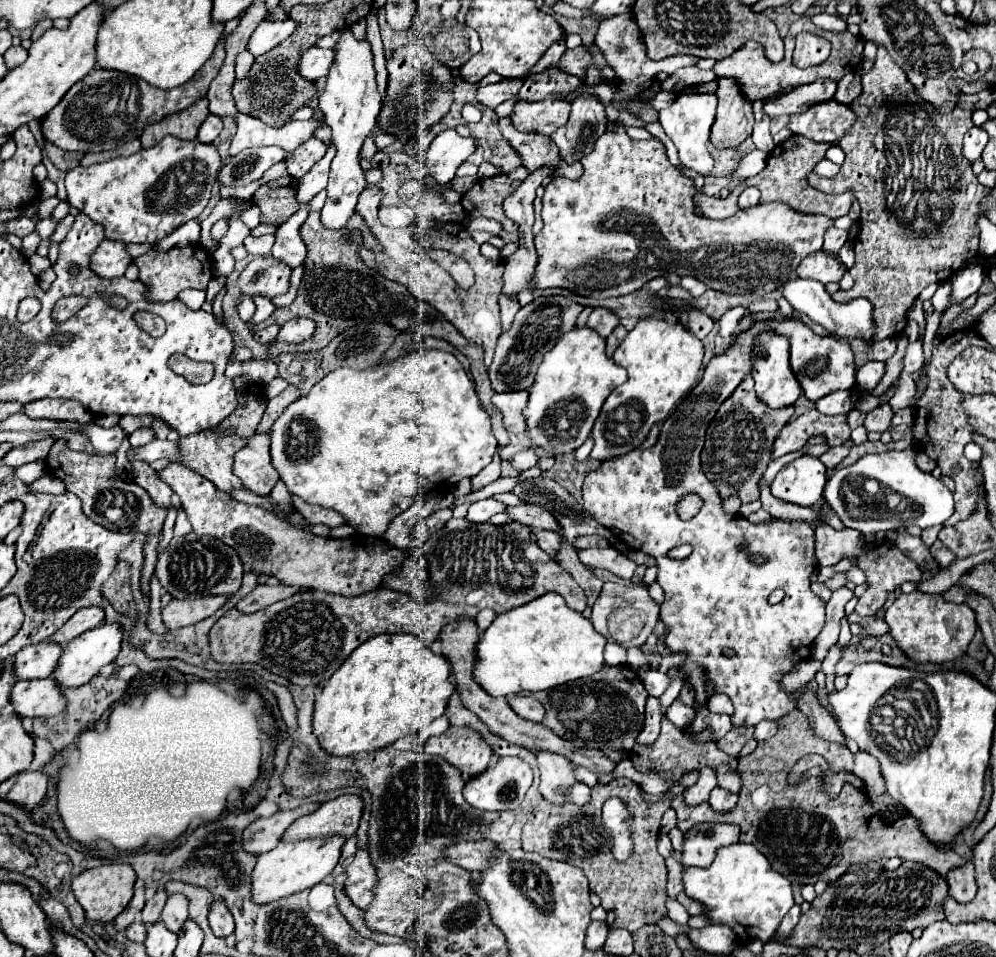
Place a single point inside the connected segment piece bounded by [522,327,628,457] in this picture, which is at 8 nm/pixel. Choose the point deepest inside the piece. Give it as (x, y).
(575, 377)

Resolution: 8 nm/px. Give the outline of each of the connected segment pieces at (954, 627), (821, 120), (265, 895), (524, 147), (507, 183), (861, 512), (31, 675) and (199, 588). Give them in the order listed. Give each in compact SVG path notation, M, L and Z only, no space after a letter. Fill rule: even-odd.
M920 591L908 595L900 593L886 609L884 619L900 651L910 655L914 663L948 663L960 659L976 633L974 611L968 605L946 603L940 595L926 595Z
M826 101L810 107L802 115L792 115L788 129L794 135L804 135L816 143L840 141L856 121L854 111L838 101Z
M334 835L334 837L326 837L326 839L278 843L266 855L258 855L256 867L252 871L252 887L250 887L252 895L250 897L254 899L254 903L266 905L266 903L272 903L272 901L278 901L278 899L284 899L284 897L290 897L294 893L300 893L300 891L314 887L326 875L330 875L332 869L336 867L344 841L346 839Z
M502 117L498 121L500 133L502 137L512 145L512 149L520 155L522 165L534 173L536 169L542 167L550 167L550 175L552 177L560 177L560 159L558 159L558 149L556 145L546 137L546 135L538 135L538 133L520 133L512 127L510 117Z
M494 175L480 179L476 187L462 197L462 207L472 217L496 219L504 231L518 231L518 227L504 215L502 201L514 193L518 181L510 181L506 175Z
M908 447L904 451L888 451L880 455L864 455L860 461L856 461L850 467L838 469L824 487L822 499L832 507L832 511L838 515L838 519L848 527L856 529L864 535L878 533L878 531L892 531L900 525L918 525L922 529L932 525L944 525L944 521L950 519L954 513L954 499L948 487L940 479L934 479L930 473L924 473L914 463L916 451L914 447ZM866 481L876 481L878 489L864 491ZM900 495L914 507L888 507L888 497Z
M48 641L24 647L14 657L14 677L18 681L46 679L52 675L60 655L62 655L62 647Z
M188 533L184 537L174 537L166 549L158 553L156 577L174 599L200 595L234 595L240 589L242 575L244 569L236 551L214 537L198 537L196 533Z

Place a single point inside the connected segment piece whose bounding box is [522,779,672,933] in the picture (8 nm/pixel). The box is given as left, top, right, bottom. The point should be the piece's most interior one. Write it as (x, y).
(633, 892)

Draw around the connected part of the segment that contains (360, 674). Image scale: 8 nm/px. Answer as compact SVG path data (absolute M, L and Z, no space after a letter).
M412 633L398 635L376 635L362 643L358 649L350 653L350 657L340 665L340 669L330 677L330 681L322 687L322 693L314 703L314 719L312 729L318 737L320 747L328 755L350 757L358 753L370 753L392 745L396 739L418 733L428 727L436 717L440 717L448 705L448 697L456 691L450 677L450 663L432 653L424 643Z

